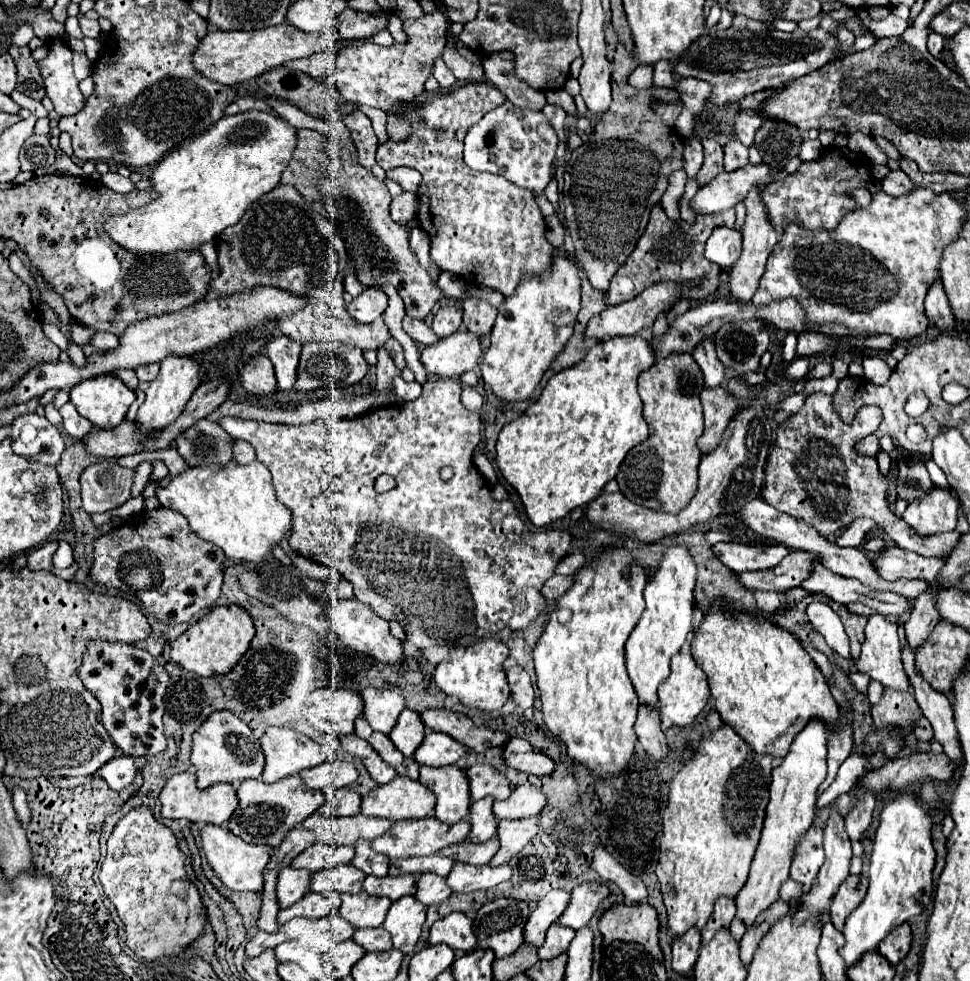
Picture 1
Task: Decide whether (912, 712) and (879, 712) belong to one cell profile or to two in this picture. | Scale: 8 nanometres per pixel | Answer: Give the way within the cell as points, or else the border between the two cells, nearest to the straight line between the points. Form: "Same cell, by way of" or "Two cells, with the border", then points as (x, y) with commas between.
Same cell, by way of (910, 713), (889, 710)

